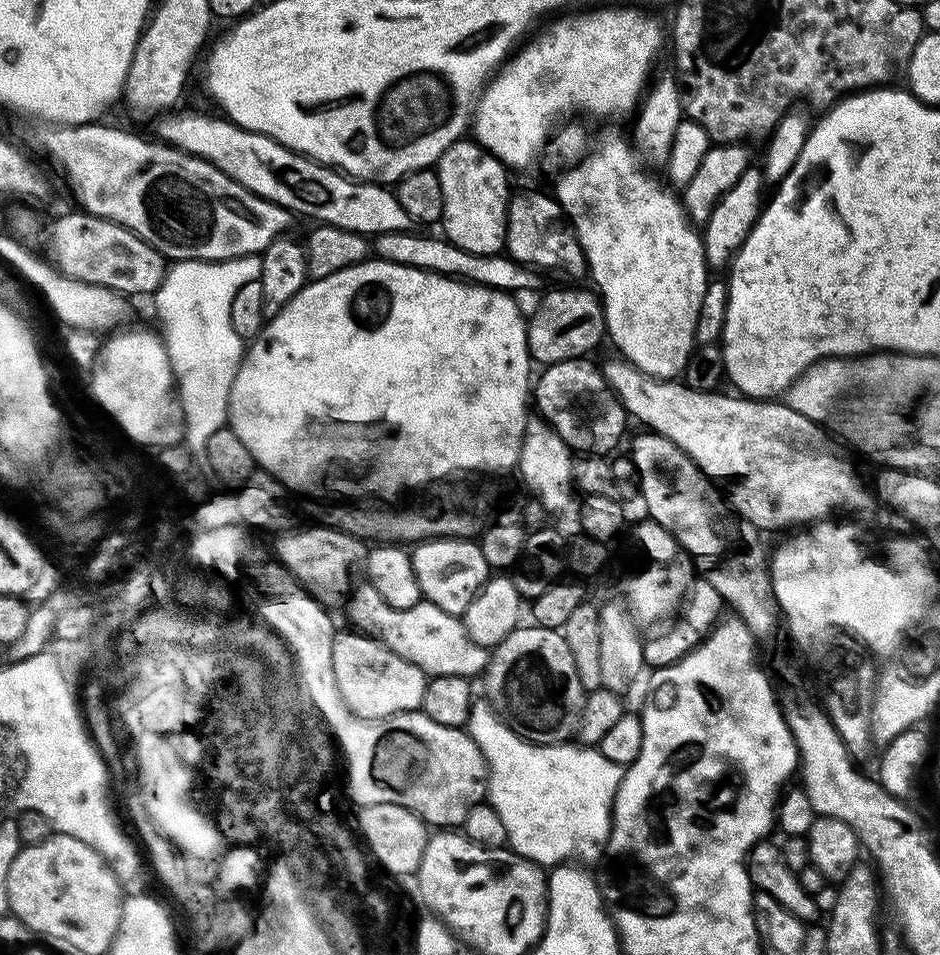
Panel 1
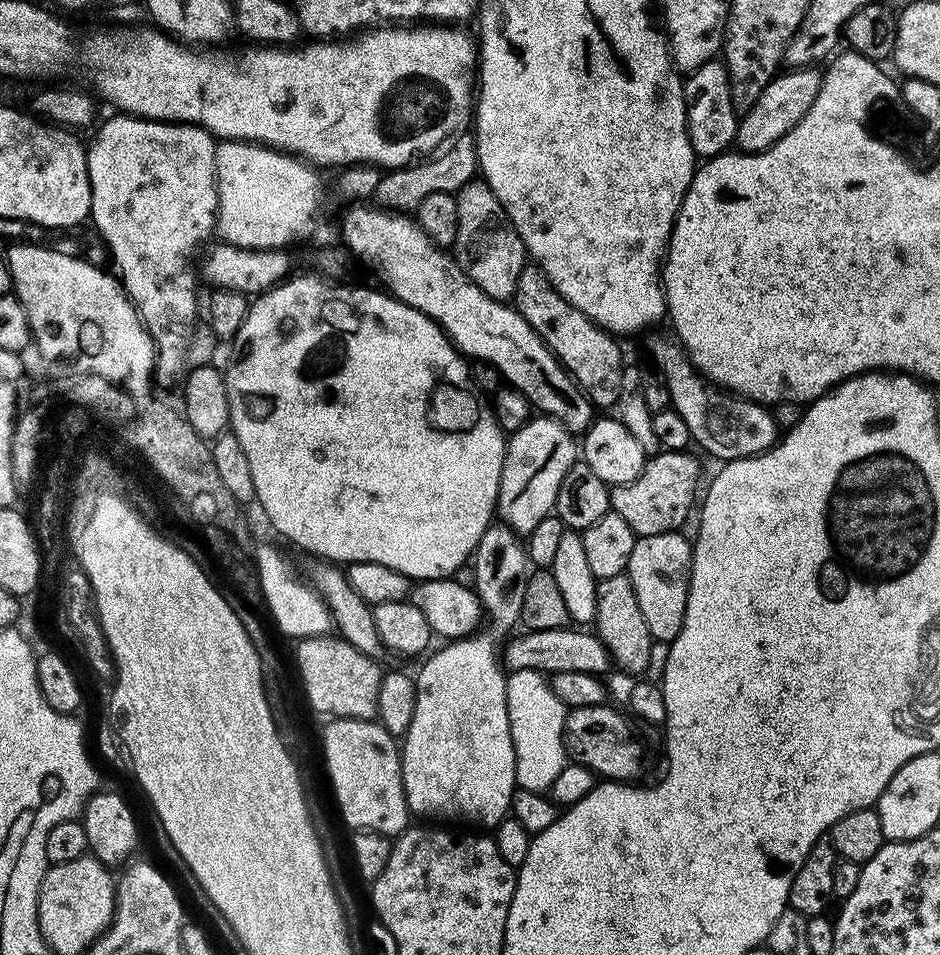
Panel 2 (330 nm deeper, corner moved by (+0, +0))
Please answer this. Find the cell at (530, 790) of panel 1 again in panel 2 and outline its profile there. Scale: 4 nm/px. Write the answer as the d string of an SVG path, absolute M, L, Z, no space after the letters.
M534 669L518 670L507 677L508 717L510 734L516 751L516 782L531 792L551 789L552 783L564 769L564 718L566 707L552 692L545 677Z

